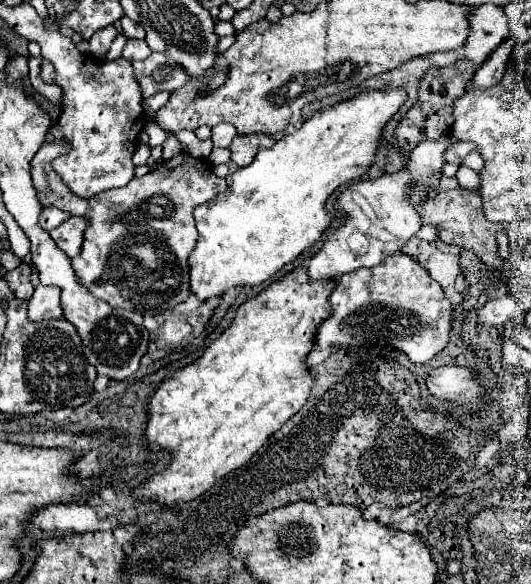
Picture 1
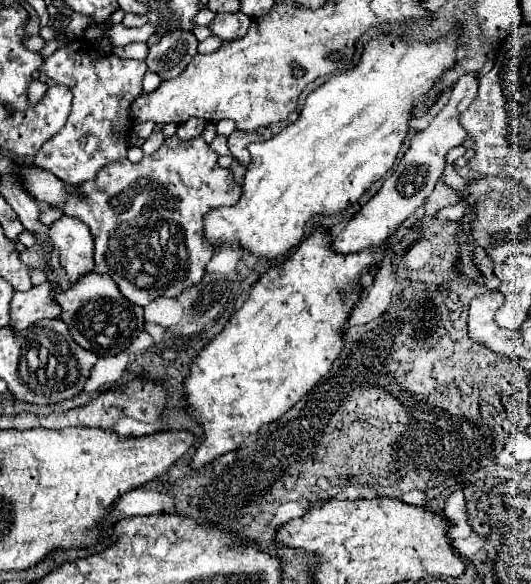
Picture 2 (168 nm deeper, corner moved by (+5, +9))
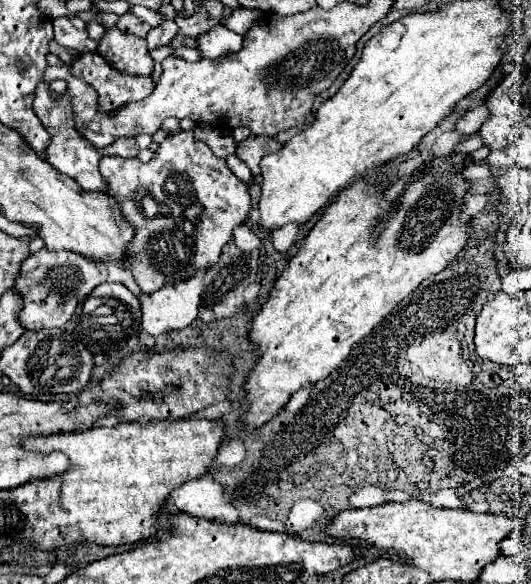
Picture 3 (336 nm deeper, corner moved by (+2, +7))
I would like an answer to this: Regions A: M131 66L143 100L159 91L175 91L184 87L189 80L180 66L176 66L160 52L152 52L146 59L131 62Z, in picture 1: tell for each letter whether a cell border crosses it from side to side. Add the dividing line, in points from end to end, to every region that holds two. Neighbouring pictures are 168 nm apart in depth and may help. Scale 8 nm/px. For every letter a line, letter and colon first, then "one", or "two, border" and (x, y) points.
A: one

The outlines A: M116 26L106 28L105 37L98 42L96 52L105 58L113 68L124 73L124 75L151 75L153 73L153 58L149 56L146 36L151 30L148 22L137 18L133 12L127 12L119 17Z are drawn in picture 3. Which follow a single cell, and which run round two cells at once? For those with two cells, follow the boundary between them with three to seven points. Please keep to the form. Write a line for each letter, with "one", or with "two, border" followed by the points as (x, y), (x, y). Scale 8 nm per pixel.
A: two, border (115, 26), (124, 33), (132, 33), (145, 39)

